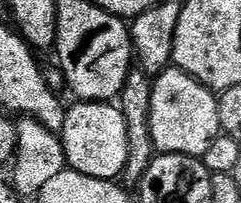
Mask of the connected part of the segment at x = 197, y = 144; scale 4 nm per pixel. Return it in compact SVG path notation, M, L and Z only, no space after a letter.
M175 67L165 69L152 84L148 130L152 135L153 146L160 153L203 158L222 133L217 94L202 82L195 81L189 73L183 73Z

